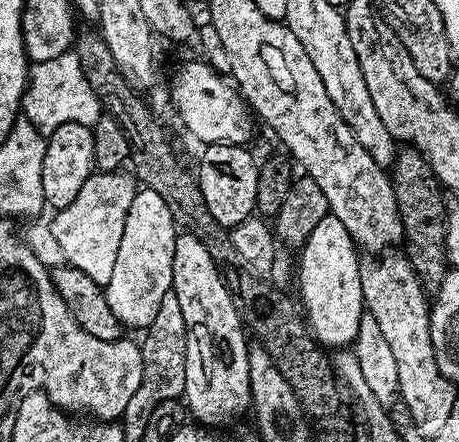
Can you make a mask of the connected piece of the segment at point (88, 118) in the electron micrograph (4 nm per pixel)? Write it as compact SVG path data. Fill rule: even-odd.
M73 51L59 55L59 59L38 61L30 68L21 108L23 117L44 135L53 133L55 127L63 127L63 123L83 123L92 127L103 115L101 99L91 89L91 83L87 81L87 75L83 75L83 67Z

